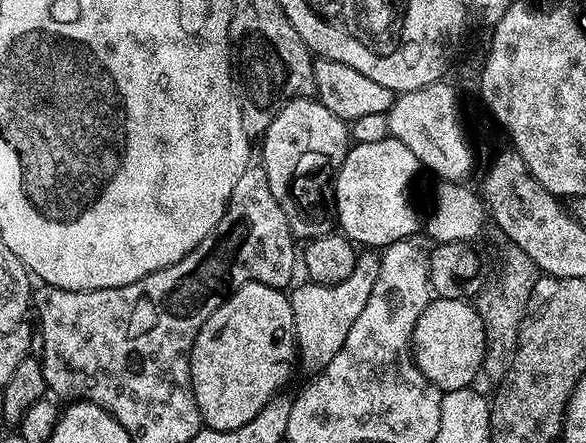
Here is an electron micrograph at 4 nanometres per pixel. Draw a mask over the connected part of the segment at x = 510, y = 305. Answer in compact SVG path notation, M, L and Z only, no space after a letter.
M514 246L507 248L501 256L502 262L505 263L505 273L502 274L501 281L498 284L490 283L475 297L477 313L483 318L485 326L485 362L483 368L486 373L490 372L497 379L497 382L504 381L513 368L513 359L517 353L521 327L525 317L529 314L531 290L539 275L535 262L527 254Z

